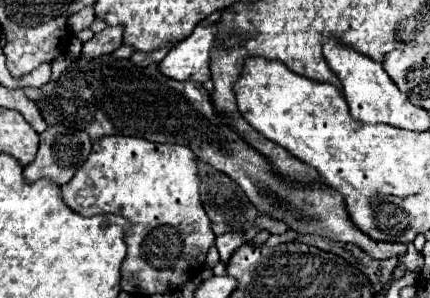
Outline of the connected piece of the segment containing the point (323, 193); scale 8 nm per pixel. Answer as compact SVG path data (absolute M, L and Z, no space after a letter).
M113 54L95 60L79 58L59 76L59 80L51 80L43 86L43 96L35 100L35 104L49 126L71 126L87 132L91 140L125 134L151 142L189 146L199 160L233 178L261 214L285 222L299 234L319 234L337 242L351 242L375 260L387 260L407 252L405 244L377 242L351 224L345 198L333 188L291 186L291 182L285 182L257 150L241 140L237 132L229 130L217 116L203 84L165 78L157 72L155 64L149 68L135 68L129 60L117 60Z

